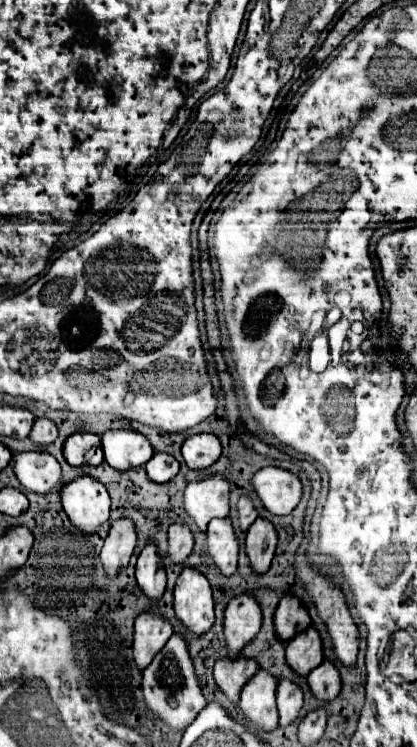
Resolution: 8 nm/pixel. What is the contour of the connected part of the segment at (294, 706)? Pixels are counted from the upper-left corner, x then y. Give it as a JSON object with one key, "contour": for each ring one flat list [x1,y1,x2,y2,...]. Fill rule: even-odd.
{"contour":[[280,680,276,700,278,700,278,712,280,712,280,726,288,726,298,718,298,712,302,708,302,702,304,702,302,688,296,682]]}

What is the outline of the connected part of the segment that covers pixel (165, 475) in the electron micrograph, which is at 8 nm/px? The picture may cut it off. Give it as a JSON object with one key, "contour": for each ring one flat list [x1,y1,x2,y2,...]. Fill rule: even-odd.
{"contour":[[156,452,150,462,146,462,146,472,150,476,150,480,162,484,162,482,168,482,172,480,180,470,180,464,174,456,170,454,162,454,162,452]]}

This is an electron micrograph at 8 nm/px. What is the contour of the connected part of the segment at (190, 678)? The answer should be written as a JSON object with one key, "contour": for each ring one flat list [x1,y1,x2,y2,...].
{"contour":[[174,634,166,642,166,646,160,650,158,656,154,656,150,666,146,666,146,670,142,670,142,676,144,676,142,692,144,692,144,700,146,700,148,708,174,730,184,730,190,722,194,722,198,712,206,706,206,698,202,694,200,682,196,678,194,664,192,664,190,652,188,652,188,644,186,644,184,636,180,636,180,634]]}

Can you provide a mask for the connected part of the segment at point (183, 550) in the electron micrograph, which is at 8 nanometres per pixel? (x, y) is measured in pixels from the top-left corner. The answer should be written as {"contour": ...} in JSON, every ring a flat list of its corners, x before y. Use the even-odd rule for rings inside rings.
{"contour":[[174,522,168,530,168,540,170,540,170,558,174,562,184,562,194,546,194,536,190,528,182,522]]}

